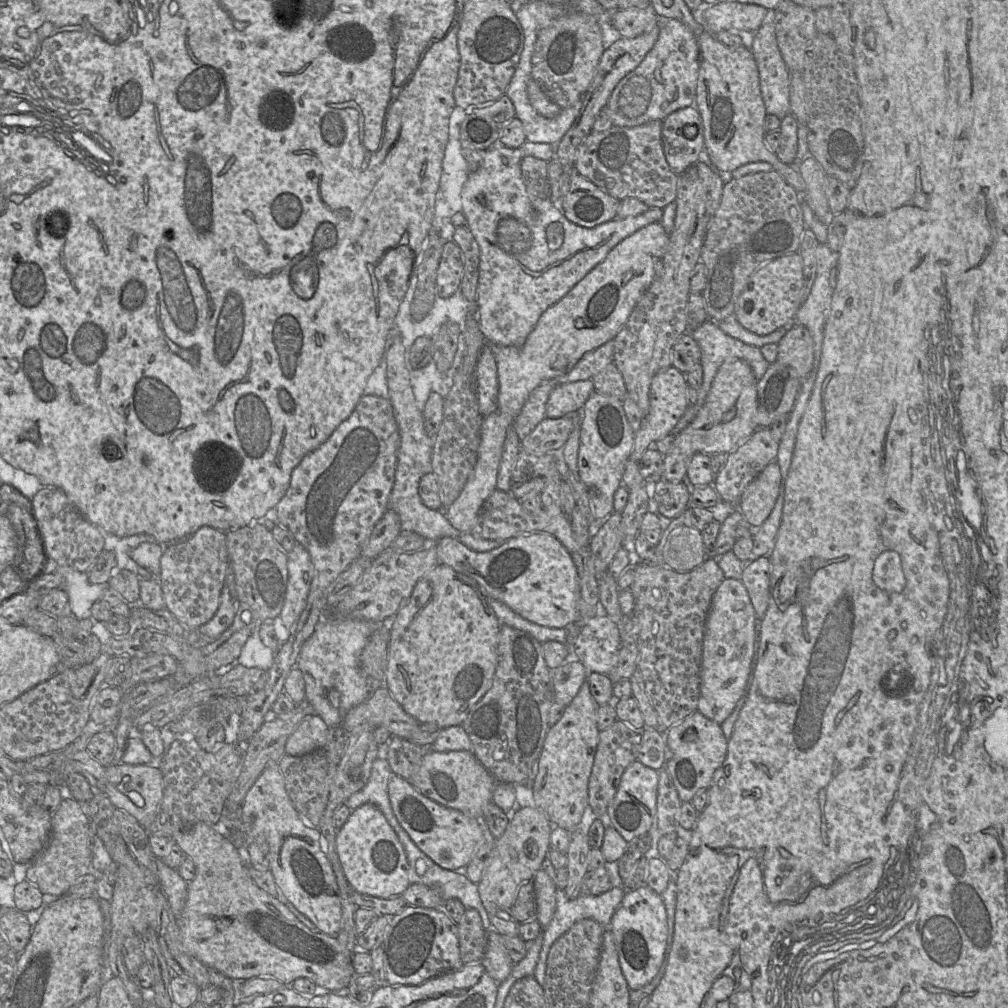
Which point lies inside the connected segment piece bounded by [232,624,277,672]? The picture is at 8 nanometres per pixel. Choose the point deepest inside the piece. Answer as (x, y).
(254, 654)

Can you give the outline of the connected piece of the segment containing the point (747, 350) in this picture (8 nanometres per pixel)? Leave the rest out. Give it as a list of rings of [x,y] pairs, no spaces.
[[[707,320],[696,328],[692,333],[692,337],[697,341],[701,349],[700,363],[703,368],[703,383],[698,391],[697,401],[695,404],[689,405],[684,415],[669,434],[677,436],[688,424],[694,419],[701,407],[704,405],[712,382],[720,366],[729,358],[736,358],[746,361],[752,369],[752,372],[757,380],[760,380],[766,373],[770,363],[763,357],[759,347],[746,344],[741,340],[723,332],[719,326],[712,320]]]

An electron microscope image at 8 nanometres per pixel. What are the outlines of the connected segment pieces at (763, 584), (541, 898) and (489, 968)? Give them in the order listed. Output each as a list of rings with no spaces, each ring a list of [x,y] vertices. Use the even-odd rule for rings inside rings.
[[[761,556],[744,565],[741,581],[748,591],[759,621],[764,618],[769,606],[770,574],[769,556]]]
[[[542,869],[538,870],[532,879],[534,886],[536,915],[543,930],[553,918],[556,909],[556,885]]]
[[[489,931],[487,934],[487,948],[481,964],[497,984],[502,983],[511,974],[513,963],[506,953],[501,943],[501,935],[497,931]]]

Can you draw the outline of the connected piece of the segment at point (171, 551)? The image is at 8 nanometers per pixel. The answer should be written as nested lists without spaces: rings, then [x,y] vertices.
[[[202,526],[192,535],[167,547],[158,577],[166,609],[183,625],[198,629],[216,613],[229,563],[226,532]]]

